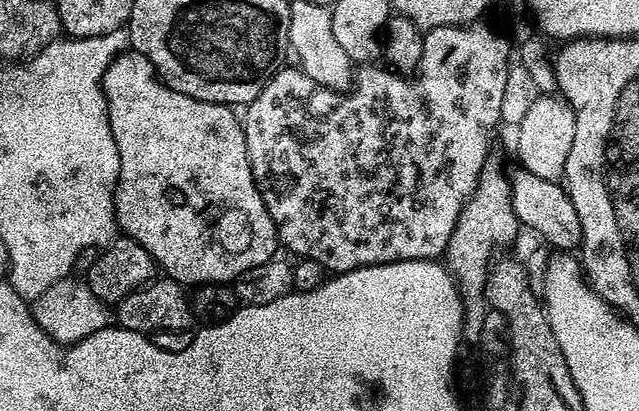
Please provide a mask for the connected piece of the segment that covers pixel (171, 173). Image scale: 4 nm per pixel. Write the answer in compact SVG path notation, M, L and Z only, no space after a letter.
M125 49L112 60L104 74L104 99L108 102L108 120L114 133L114 141L118 145L118 157L120 158L120 179L116 182L116 226L127 238L138 241L146 253L156 262L157 268L167 278L173 279L181 285L203 285L206 283L231 284L233 280L264 262L270 262L277 254L278 240L276 238L276 226L262 201L262 197L256 188L256 182L250 169L250 161L246 153L246 137L244 136L244 124L238 118L231 106L226 103L211 103L210 101L198 101L194 97L186 97L186 93L178 93L170 89L161 81L156 70L150 65L150 61L142 53L131 49Z

